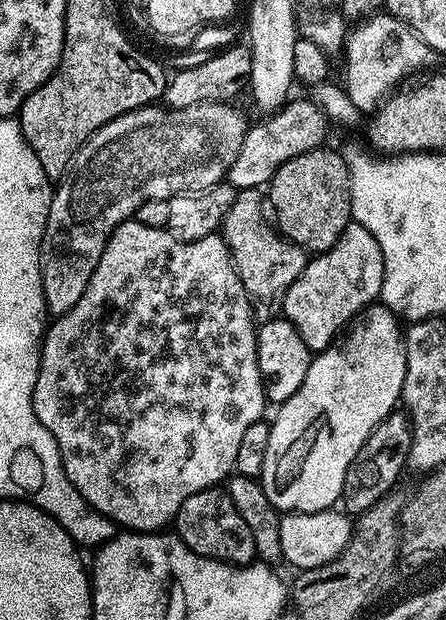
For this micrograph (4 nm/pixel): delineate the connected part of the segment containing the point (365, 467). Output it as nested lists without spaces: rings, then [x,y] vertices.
[[[396,411],[390,413],[380,425],[369,435],[369,439],[357,451],[349,471],[345,475],[343,484],[342,504],[346,512],[351,515],[358,515],[365,512],[373,503],[377,503],[387,493],[396,488],[399,476],[403,468],[408,468],[411,459],[411,444],[413,443],[413,431],[411,430],[411,417],[406,412]]]

